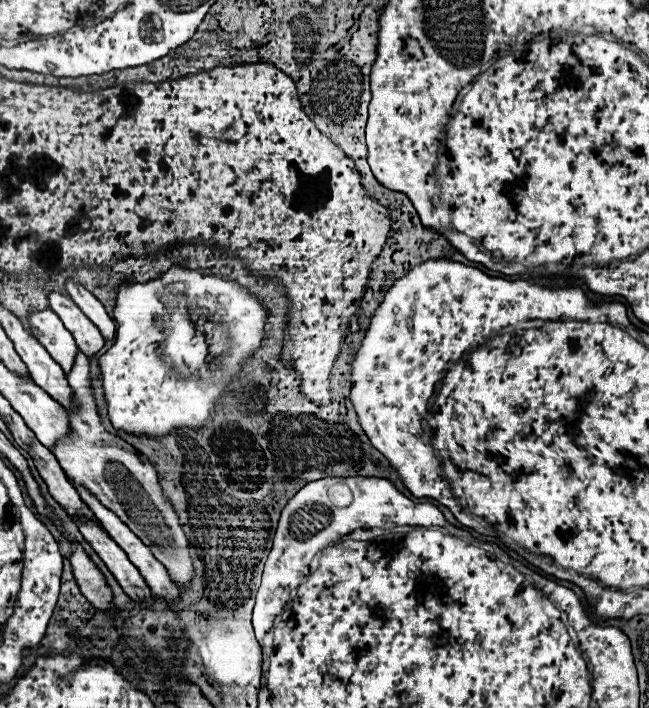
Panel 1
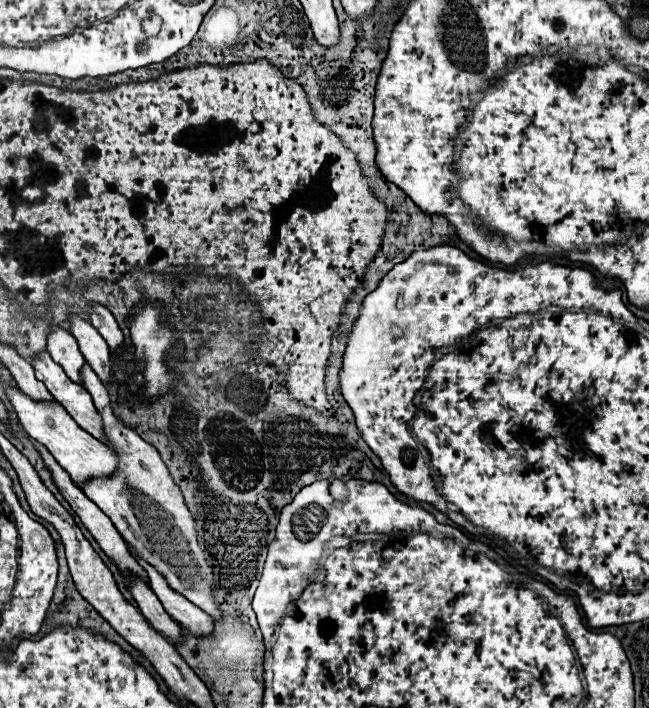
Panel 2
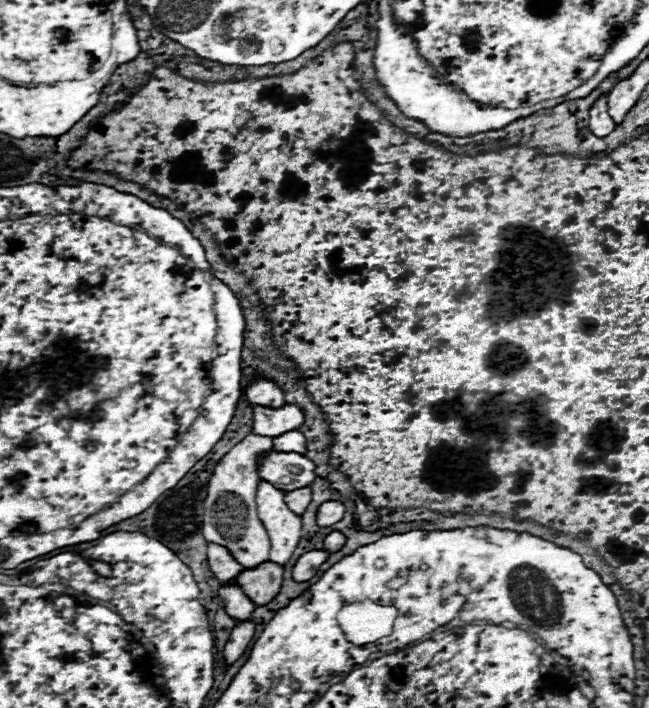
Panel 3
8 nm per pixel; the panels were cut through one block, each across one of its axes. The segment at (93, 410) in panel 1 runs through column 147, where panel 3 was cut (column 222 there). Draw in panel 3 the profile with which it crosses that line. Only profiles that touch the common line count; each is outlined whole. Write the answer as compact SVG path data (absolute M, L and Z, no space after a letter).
M250 432L242 442L238 442L230 452L222 456L218 466L214 466L214 474L210 476L204 500L204 522L202 534L208 542L222 544L230 550L230 554L246 568L254 568L260 562L268 560L270 540L256 512L256 488L258 488L258 470L256 458L258 454L272 448L272 438L262 438Z

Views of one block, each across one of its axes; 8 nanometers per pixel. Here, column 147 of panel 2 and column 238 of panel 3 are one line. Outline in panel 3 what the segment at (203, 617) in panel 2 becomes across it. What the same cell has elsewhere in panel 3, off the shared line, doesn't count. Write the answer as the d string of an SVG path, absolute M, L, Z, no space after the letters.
M208 542L208 564L220 584L236 578L242 570L242 566L228 554L228 550L214 542Z

